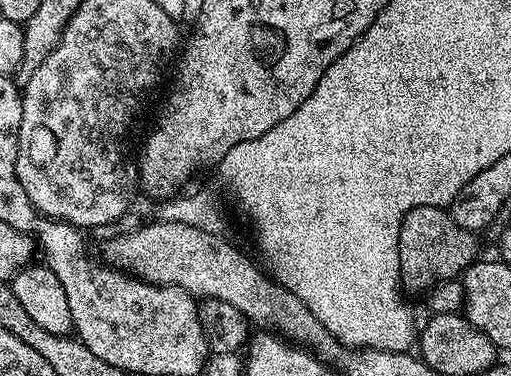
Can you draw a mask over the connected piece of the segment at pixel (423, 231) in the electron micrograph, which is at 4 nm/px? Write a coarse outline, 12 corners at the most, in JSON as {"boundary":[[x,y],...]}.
{"boundary":[[414,206],[399,228],[401,289],[424,295],[478,261],[448,209]]}

